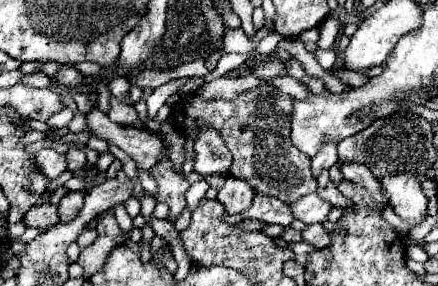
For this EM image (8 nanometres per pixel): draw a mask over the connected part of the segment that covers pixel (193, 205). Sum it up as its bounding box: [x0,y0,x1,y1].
[186,182,210,212]

